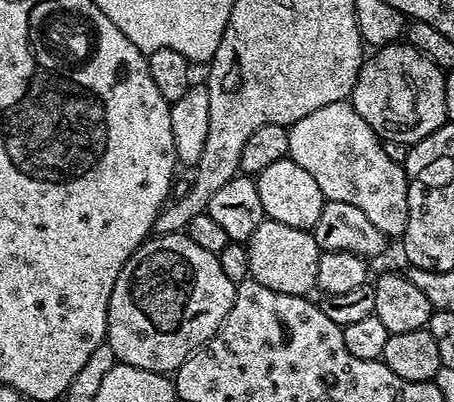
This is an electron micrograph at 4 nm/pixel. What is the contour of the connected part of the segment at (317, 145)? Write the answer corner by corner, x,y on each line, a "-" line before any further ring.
347,100
305,114
287,129
289,159
302,166
321,186
324,201
357,206
389,238
402,237
409,222
407,170
389,158
384,141

